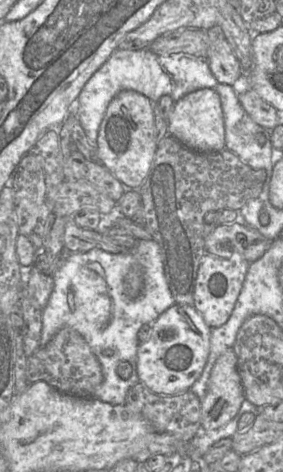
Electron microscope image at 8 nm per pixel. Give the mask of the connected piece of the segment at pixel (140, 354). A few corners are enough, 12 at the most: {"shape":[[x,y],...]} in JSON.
{"shape":[[173,304],[137,349],[151,392],[190,389],[206,364],[211,329]]}

